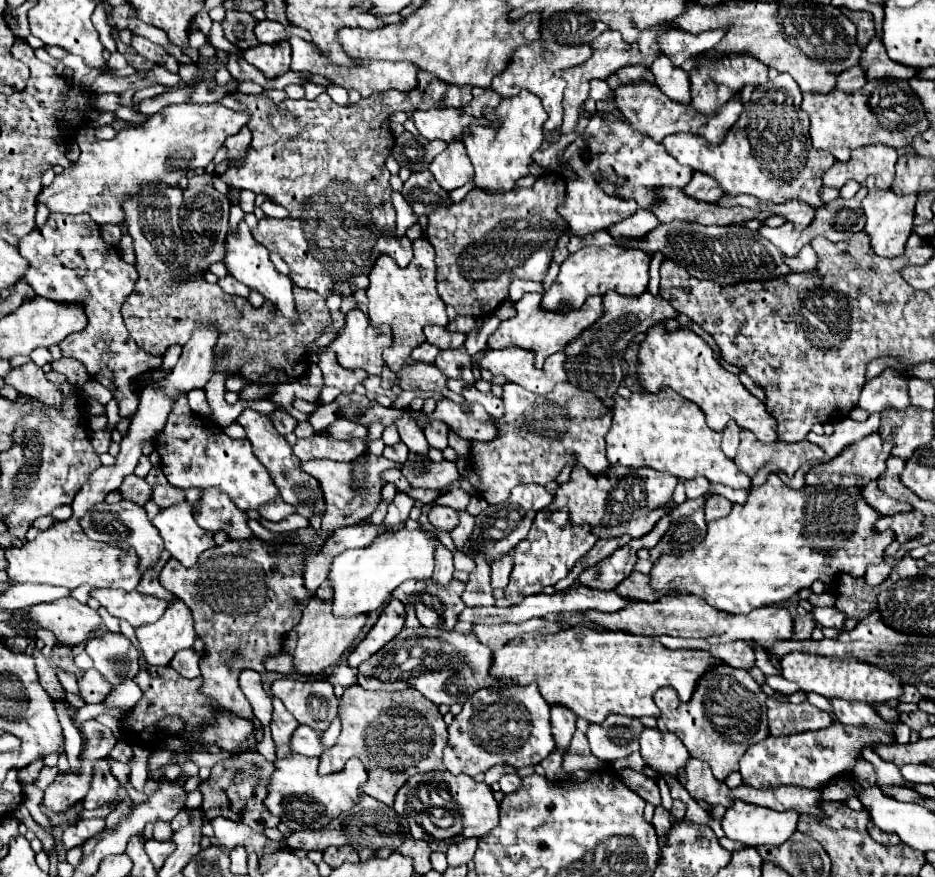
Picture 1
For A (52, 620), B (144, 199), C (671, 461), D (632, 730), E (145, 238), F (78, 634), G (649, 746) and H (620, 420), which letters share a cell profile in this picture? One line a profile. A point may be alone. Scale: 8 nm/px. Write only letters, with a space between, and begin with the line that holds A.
A F
B E
C H
D
G

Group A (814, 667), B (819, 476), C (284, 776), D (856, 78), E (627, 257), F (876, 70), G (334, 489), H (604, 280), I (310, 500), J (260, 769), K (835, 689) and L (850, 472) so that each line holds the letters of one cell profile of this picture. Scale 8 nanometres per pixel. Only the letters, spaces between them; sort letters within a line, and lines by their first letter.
A K
B L
C
D
E H
F
G
I
J

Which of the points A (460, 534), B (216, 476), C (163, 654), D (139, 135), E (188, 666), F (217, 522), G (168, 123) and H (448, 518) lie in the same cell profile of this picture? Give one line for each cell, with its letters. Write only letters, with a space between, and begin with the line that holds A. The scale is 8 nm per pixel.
A
B
C
D G
E
F
H

